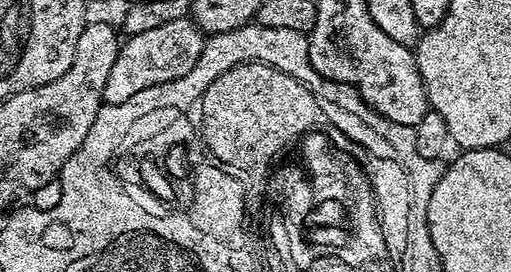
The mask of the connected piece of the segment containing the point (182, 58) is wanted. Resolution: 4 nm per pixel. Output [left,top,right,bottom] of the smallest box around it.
[103,18,204,105]

